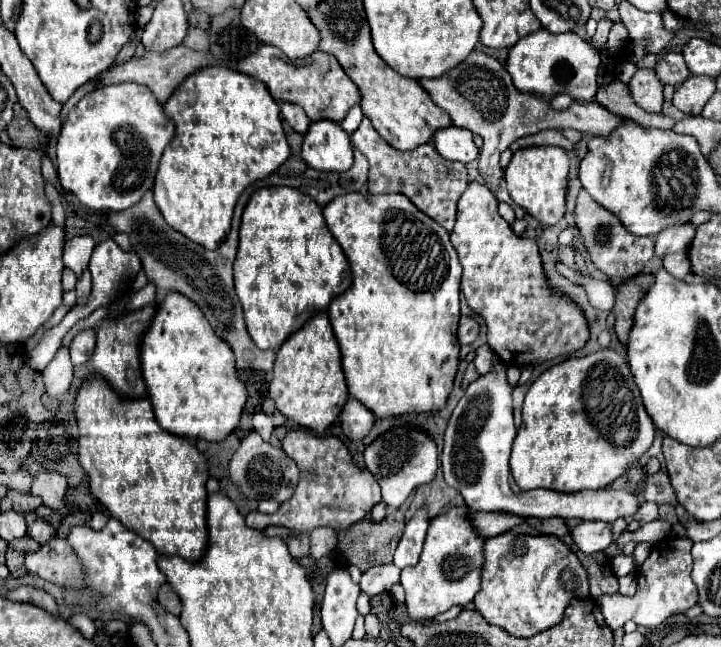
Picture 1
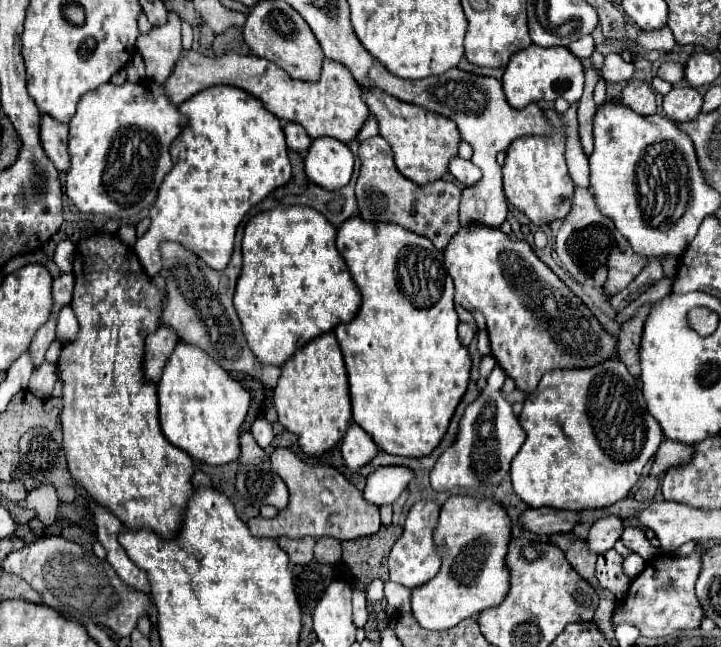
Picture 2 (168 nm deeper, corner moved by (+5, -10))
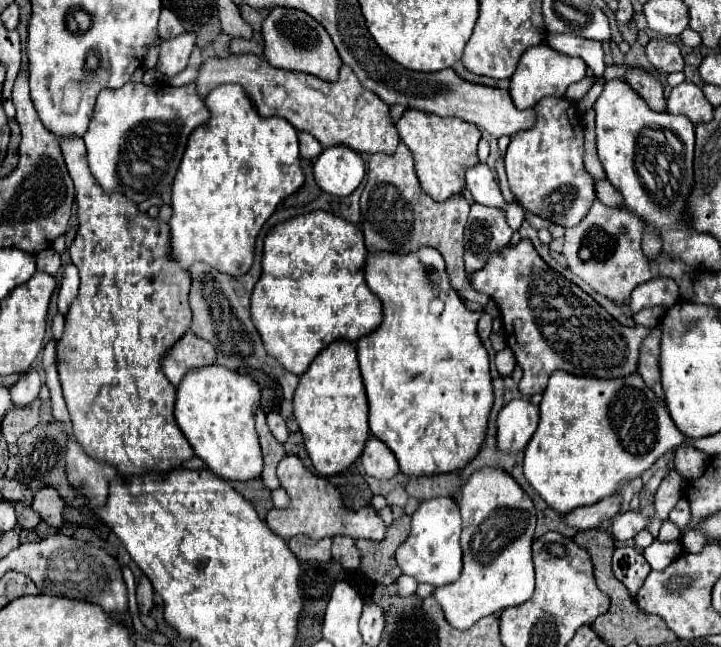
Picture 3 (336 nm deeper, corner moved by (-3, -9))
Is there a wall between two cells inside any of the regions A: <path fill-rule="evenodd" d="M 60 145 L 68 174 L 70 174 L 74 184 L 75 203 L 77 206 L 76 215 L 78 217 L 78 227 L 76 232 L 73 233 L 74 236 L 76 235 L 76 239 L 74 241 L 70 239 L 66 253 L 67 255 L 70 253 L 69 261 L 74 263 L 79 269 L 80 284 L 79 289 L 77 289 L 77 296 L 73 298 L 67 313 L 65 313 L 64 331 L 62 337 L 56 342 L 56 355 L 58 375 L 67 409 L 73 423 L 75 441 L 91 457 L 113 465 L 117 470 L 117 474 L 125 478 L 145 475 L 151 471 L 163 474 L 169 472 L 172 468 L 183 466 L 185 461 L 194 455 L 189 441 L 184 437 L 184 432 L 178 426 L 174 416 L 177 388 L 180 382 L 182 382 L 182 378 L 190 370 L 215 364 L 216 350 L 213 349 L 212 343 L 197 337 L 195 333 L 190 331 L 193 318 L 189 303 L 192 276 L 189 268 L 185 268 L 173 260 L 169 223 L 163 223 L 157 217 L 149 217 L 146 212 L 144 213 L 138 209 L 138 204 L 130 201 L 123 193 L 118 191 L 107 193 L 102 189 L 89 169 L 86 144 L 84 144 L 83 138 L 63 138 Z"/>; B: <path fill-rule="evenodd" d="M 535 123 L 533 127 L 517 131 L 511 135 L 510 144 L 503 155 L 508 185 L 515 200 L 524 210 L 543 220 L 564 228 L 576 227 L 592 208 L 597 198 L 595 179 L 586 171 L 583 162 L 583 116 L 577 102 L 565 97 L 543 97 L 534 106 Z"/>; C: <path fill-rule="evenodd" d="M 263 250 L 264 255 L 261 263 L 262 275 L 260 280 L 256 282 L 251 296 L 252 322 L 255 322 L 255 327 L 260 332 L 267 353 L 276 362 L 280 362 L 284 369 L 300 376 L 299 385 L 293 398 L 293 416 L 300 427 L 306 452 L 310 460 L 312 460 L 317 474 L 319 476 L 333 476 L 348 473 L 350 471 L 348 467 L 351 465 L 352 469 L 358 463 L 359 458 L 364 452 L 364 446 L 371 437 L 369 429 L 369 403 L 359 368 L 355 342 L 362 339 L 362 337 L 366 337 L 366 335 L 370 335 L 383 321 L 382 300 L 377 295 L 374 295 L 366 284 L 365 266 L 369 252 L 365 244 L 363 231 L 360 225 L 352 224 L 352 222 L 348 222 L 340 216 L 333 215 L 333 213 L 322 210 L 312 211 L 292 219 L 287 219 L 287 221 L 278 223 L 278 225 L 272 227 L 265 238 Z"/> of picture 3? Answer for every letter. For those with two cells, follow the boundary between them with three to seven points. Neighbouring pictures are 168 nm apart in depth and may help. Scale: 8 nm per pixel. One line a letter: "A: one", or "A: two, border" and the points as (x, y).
A: two, border (189, 330), (162, 358), (162, 371), (177, 387)
B: one
C: two, border (354, 343), (342, 339), (333, 340), (311, 361), (307, 369), (300, 376)

